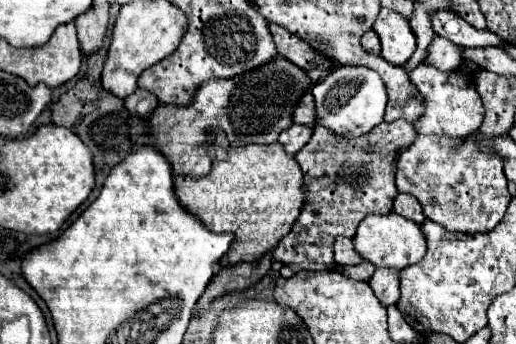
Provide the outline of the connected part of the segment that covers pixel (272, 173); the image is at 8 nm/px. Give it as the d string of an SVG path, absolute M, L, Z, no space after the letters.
M279 143L247 145L231 149L227 159L217 159L209 175L201 179L175 177L177 201L213 233L231 233L231 249L219 261L221 267L259 261L281 237L285 237L303 205L303 173L297 161L283 153Z

